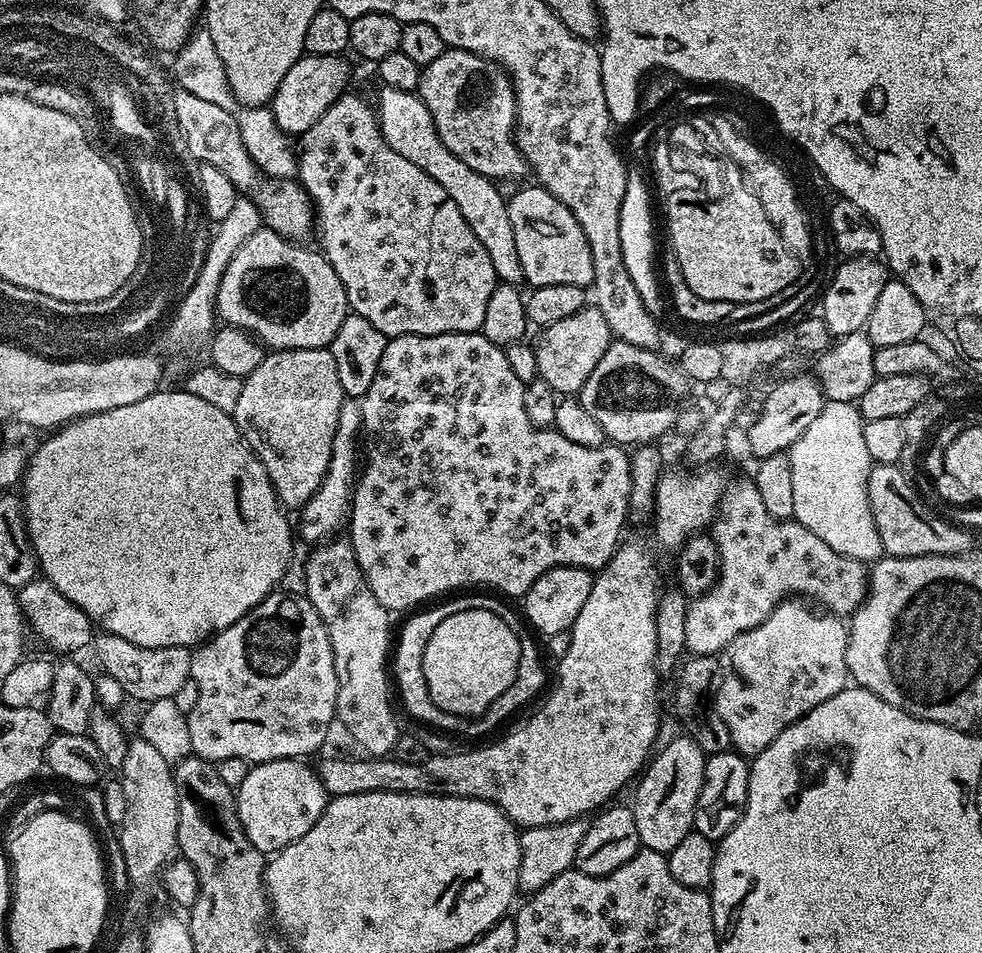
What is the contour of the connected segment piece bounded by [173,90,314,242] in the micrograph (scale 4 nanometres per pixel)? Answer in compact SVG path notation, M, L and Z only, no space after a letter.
M183 90L175 93L173 104L182 138L192 149L193 161L218 166L218 170L222 170L222 174L226 174L226 178L234 182L236 189L246 194L247 199L254 201L263 227L274 230L288 240L308 242L311 241L308 240L311 236L313 239L314 209L308 192L295 179L277 178L261 171L242 142L241 132L232 112Z

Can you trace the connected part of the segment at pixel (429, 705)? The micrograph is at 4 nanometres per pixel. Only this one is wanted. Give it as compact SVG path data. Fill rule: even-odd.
M462 594L457 595L455 598L448 599L413 611L411 615L407 617L409 620L401 626L400 632L398 628L398 635L395 637L394 647L390 652L390 676L394 681L395 691L396 688L400 691L400 700L404 703L405 710L408 711L414 719L421 720L421 725L431 726L441 733L456 734L461 731L462 724L448 724L448 714L447 716L436 716L436 710L439 707L434 706L434 702L428 693L426 674L422 670L422 658L426 650L426 642L430 642L430 634L434 634L432 624L436 624L436 620L440 620L440 616L444 616L444 612L458 614L456 608L470 610L468 604L480 604L480 600L465 600ZM432 606L433 608L428 608Z

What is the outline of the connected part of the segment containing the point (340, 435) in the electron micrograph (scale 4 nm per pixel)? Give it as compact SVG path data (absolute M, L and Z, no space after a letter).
M356 398L345 399L340 417L338 418L338 430L334 434L334 446L330 454L330 466L326 478L322 478L322 486L314 490L303 508L299 509L300 528L298 524L298 536L303 543L309 546L323 544L325 540L331 540L337 535L340 527L347 525L352 511L352 494L354 481L358 476L358 464L356 468L356 439L362 436L362 410L360 400Z

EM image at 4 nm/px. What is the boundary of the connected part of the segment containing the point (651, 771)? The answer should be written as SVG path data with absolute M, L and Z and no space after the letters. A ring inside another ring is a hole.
M677 734L651 757L635 785L636 804L631 805L643 847L667 854L693 831L696 803L704 781L705 759L702 746L688 734Z

